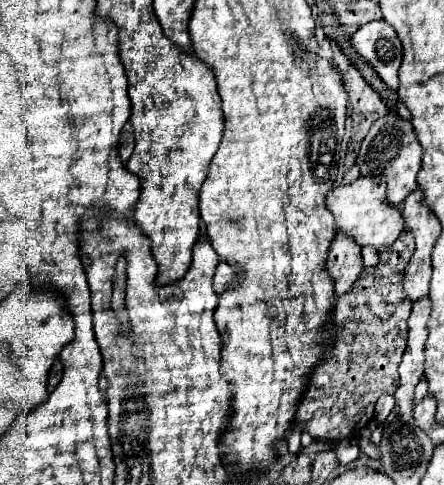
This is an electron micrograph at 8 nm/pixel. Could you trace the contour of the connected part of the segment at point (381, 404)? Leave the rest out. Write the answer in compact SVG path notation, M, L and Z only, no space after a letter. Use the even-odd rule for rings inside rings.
M382 395L376 403L376 421L384 423L392 409L394 409L394 397L392 395Z

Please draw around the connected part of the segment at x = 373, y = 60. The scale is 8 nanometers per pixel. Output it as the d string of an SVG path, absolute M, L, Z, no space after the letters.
M372 21L352 35L354 49L376 69L390 89L398 89L398 67L402 63L402 45L392 25Z

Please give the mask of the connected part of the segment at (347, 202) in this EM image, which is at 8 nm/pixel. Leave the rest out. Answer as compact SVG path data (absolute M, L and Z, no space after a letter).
M358 177L350 185L334 187L328 197L326 205L332 211L340 231L348 233L354 241L362 247L372 245L374 249L388 247L396 241L400 231L404 231L404 215L396 205L390 205L386 199L386 179L384 177Z

